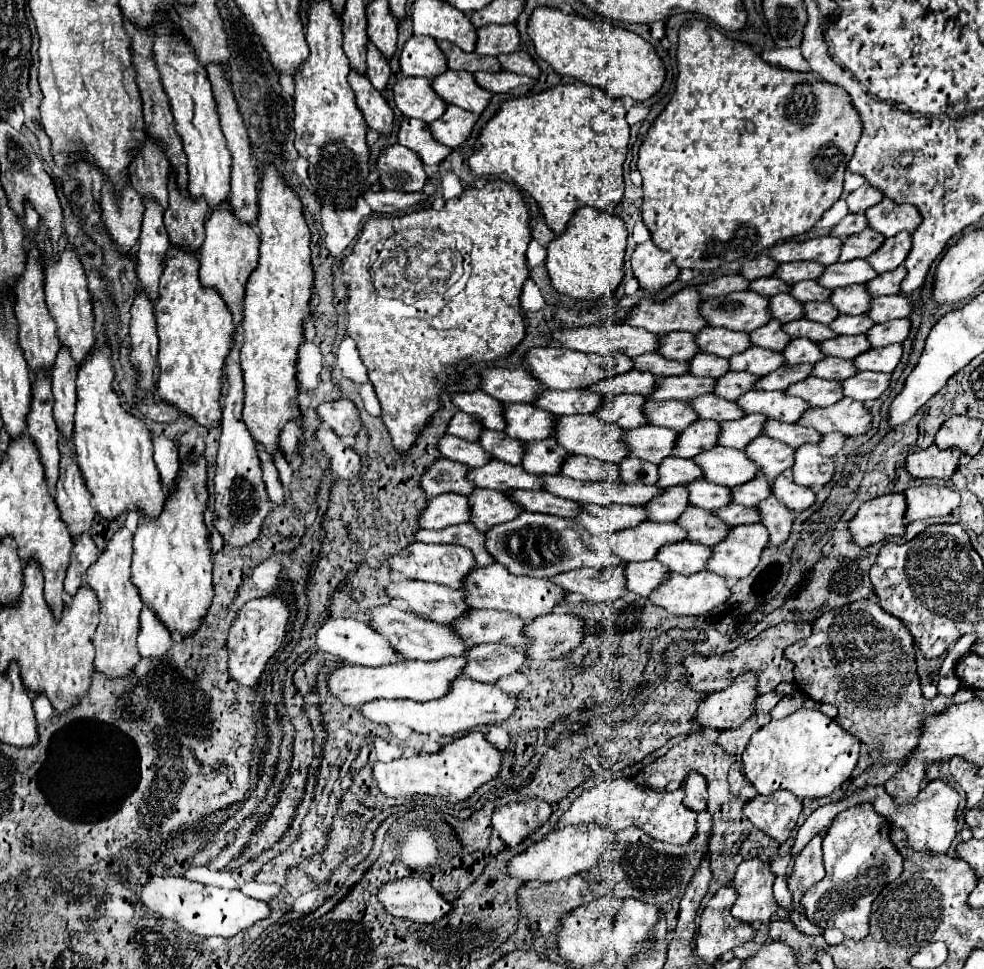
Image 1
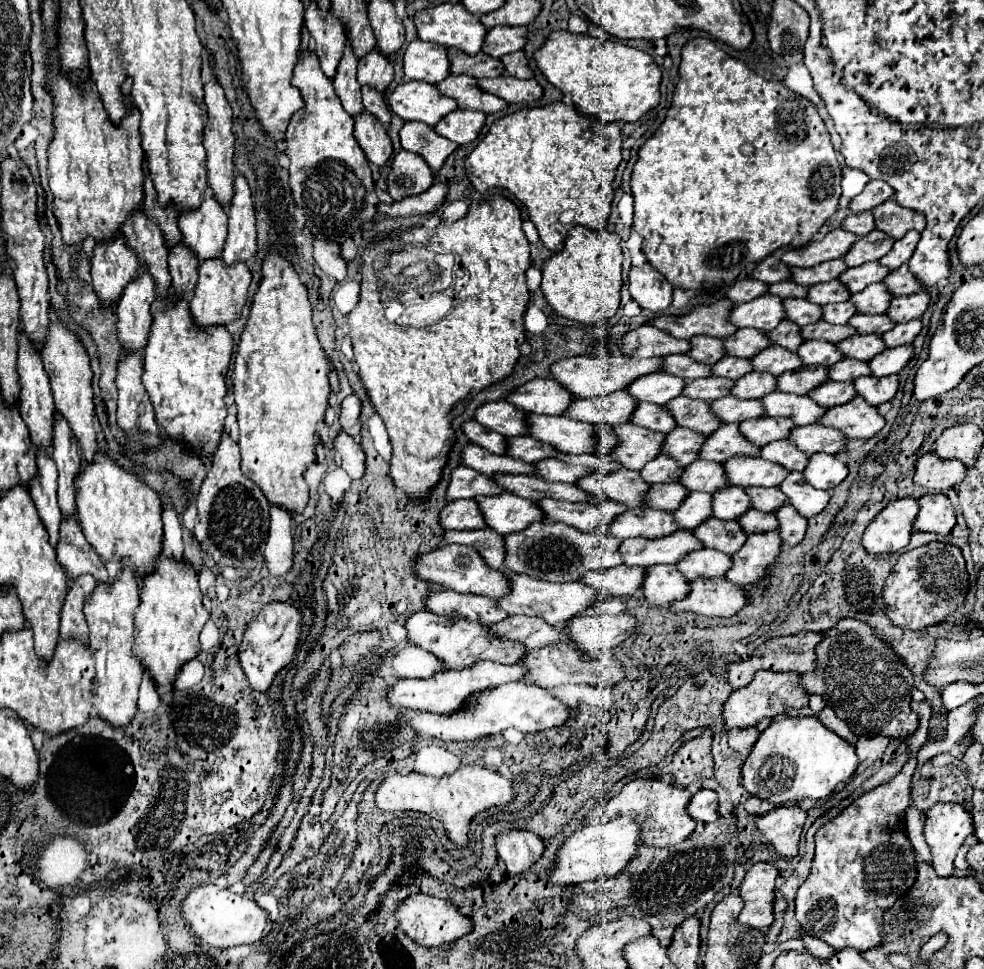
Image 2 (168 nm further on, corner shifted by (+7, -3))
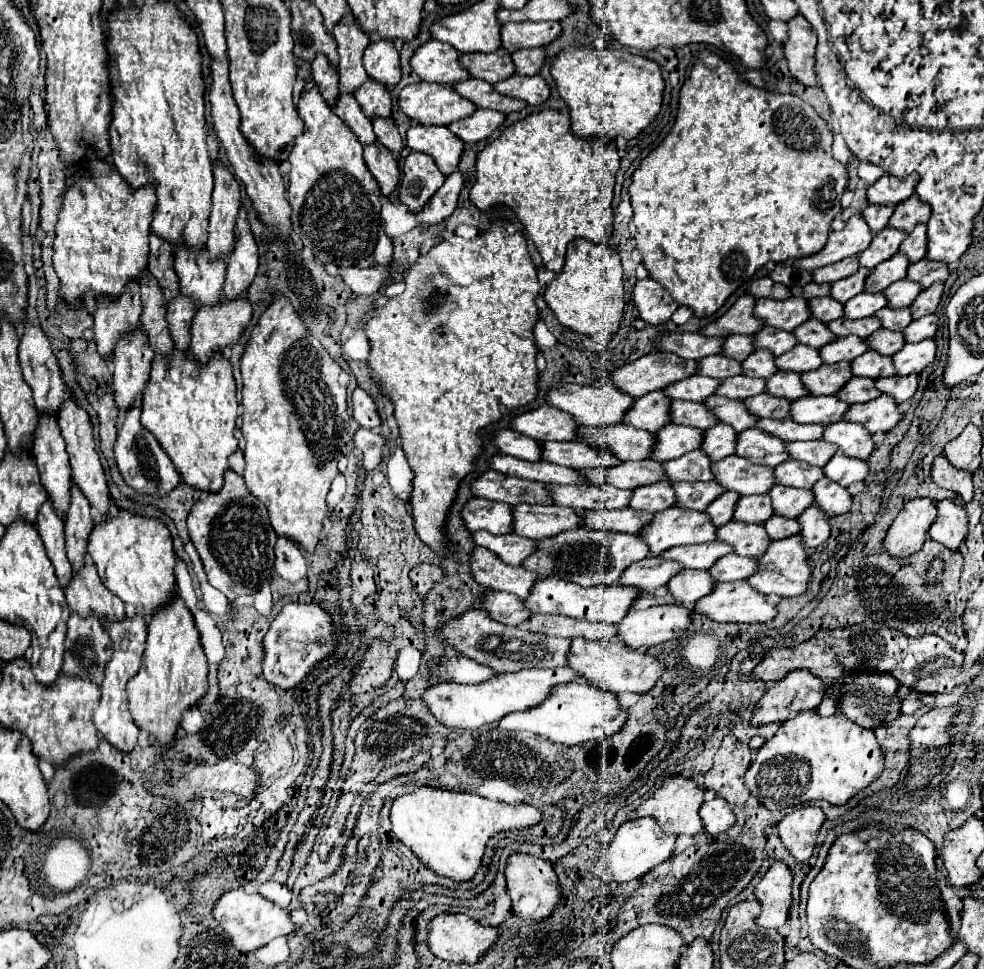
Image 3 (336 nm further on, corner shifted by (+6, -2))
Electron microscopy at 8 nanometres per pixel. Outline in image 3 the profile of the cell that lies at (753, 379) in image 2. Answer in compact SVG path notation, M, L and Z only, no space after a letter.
M777 371L767 379L765 391L771 395L781 395L785 399L801 399L809 395L809 391L805 391L805 385L801 383L801 375L795 371Z

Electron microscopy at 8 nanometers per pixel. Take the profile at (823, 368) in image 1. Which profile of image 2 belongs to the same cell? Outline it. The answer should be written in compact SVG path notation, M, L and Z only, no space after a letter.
M844 358L836 362L834 366L828 366L828 378L836 382L852 382L858 376L866 376L868 372L870 372L868 364L854 358Z

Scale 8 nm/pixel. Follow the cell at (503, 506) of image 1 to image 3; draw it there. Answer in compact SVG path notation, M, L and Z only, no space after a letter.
M515 505L513 507L515 523L513 529L517 535L531 539L545 539L559 535L561 531L579 529L583 525L583 517L579 511L561 505Z

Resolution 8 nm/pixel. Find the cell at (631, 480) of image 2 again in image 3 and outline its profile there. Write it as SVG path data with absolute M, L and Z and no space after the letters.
M661 481L661 483L651 483L651 485L645 485L645 487L637 487L633 491L629 507L637 509L637 511L657 513L657 511L665 511L665 509L673 507L675 503L677 501L675 501L671 483Z

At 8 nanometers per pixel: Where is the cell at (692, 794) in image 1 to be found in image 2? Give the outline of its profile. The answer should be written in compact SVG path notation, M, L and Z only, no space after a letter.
M700 788L690 804L688 804L688 814L698 820L698 822L714 822L718 818L718 796L714 790Z

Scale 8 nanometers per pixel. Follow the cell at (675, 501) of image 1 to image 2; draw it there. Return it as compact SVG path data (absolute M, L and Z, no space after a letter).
M690 492L684 498L684 504L680 504L676 512L672 512L672 516L676 524L680 524L680 528L694 530L698 524L702 524L712 516L712 494Z

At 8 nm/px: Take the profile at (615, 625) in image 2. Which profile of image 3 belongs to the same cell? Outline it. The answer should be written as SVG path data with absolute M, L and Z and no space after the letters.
M681 603L657 605L643 611L631 609L629 615L617 625L619 639L631 649L647 651L653 645L683 637L683 633L691 627L691 613L693 609Z

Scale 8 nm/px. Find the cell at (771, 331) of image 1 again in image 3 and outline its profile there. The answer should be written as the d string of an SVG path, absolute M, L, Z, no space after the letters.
M809 319L809 321L805 321L805 323L799 325L793 333L795 333L795 337L797 337L801 343L805 343L805 345L809 345L809 347L817 347L817 349L821 349L821 347L825 347L827 343L831 343L831 341L837 339L837 337L829 331L829 327L825 327L825 323L821 323L819 319Z

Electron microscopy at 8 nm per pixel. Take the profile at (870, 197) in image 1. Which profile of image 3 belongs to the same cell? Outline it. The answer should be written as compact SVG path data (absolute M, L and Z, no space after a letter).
M885 173L875 185L869 187L867 199L869 203L879 203L879 205L897 205L905 199L909 199L915 193L915 185L919 183L919 175L911 173L909 177L893 177Z

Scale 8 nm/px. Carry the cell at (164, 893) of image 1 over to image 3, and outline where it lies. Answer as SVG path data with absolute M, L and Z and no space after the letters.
M233 889L233 891L225 893L217 901L213 917L227 931L229 937L241 939L241 945L237 945L237 947L245 947L245 951L255 951L259 947L267 945L275 937L287 937L287 935L295 933L295 923L291 921L287 909L277 907L275 903L261 897L259 893L245 893L243 889Z

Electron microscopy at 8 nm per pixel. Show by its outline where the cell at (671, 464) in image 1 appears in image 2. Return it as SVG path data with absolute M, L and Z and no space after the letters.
M696 460L684 468L684 476L678 480L688 490L700 490L700 492L716 492L718 488L724 488L728 482L724 478L724 470L718 462L708 460Z

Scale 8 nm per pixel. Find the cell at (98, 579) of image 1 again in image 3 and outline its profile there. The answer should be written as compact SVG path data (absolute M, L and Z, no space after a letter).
M133 617L133 619L125 619L121 623L105 623L105 631L113 639L115 649L113 649L113 659L107 663L107 669L105 669L105 681L101 687L101 701L99 701L99 707L95 709L93 725L97 727L99 735L107 743L111 743L121 753L129 753L137 745L139 729L133 723L131 713L129 713L127 681L133 675L137 675L137 671L141 667L141 657L143 657L145 639L147 639L147 627L145 627L145 621L141 617Z

